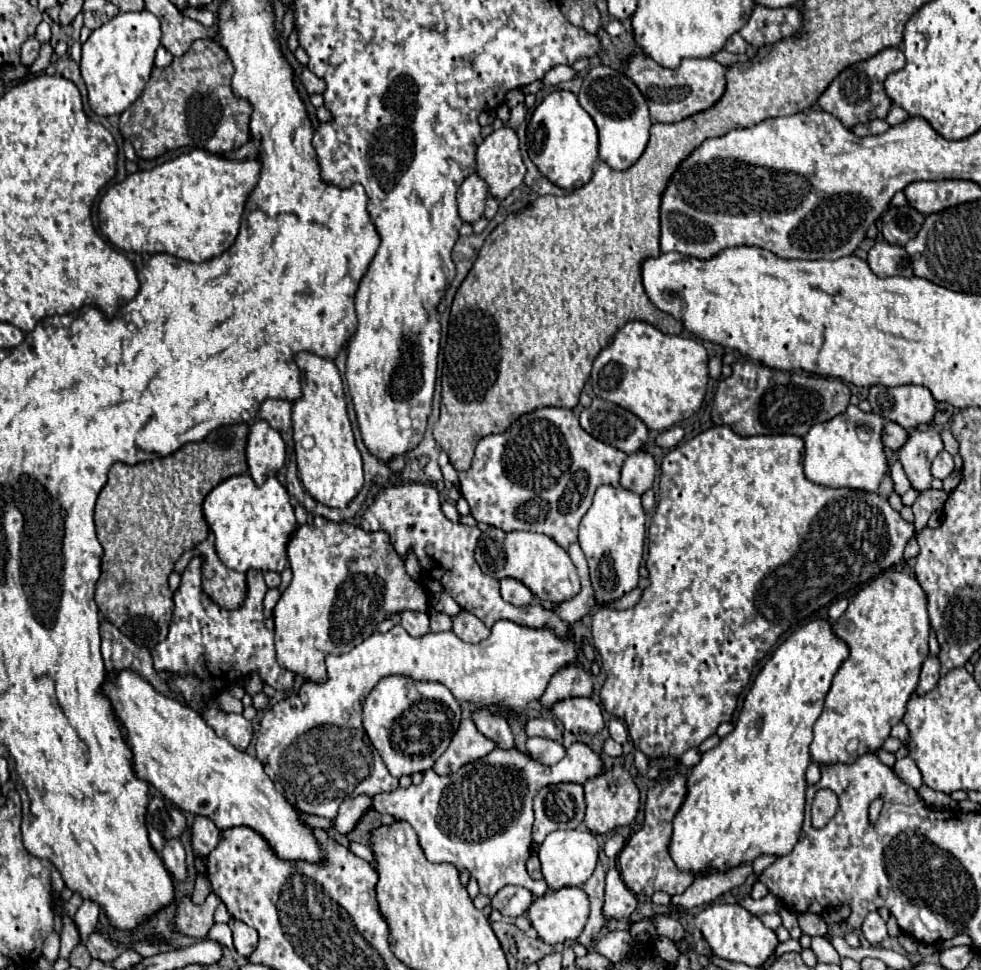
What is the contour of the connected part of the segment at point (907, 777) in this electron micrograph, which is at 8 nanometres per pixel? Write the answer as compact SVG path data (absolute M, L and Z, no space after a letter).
M910 757L898 759L896 765L894 765L894 771L896 771L898 777L900 777L902 781L906 781L910 787L920 789L920 785L922 785L922 775L920 775L916 763L914 763Z

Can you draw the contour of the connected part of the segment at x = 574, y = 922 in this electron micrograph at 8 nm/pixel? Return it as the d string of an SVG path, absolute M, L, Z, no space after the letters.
M562 887L558 891L546 891L546 895L534 899L534 903L528 909L532 927L538 931L538 937L550 945L576 941L588 921L588 913L590 913L590 901L582 887Z

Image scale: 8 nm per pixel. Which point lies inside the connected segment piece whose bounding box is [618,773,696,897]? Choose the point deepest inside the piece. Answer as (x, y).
(645, 866)

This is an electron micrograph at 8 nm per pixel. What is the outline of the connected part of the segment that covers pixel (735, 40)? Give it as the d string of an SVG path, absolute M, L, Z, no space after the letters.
M734 33L726 43L726 51L730 51L730 53L746 53L746 47L748 47L748 43L738 33Z

